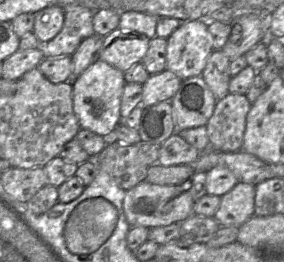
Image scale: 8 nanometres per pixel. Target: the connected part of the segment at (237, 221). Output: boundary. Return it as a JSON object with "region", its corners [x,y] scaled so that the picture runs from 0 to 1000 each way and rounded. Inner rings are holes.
{"region":[[[838,695],[775,752],[750,832],[775,866],[845,866],[894,821],[898,706]]]}

